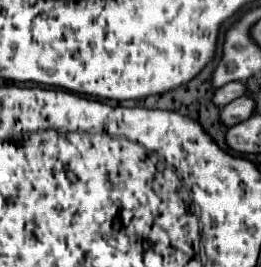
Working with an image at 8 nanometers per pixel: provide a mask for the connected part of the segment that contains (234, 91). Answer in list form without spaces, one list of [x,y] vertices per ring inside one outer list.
[[[239,81],[227,83],[227,85],[219,87],[219,89],[213,93],[213,103],[215,103],[217,107],[225,107],[227,103],[231,103],[231,101],[237,99],[237,97],[241,97],[243,93],[245,93],[245,83],[239,83]]]

